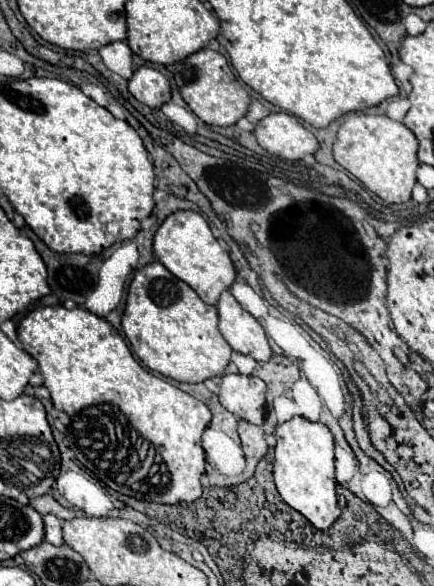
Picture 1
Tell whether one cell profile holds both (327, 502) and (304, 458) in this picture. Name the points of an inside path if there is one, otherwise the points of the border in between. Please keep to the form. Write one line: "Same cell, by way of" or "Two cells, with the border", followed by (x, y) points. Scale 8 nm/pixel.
Same cell, by way of (312, 481)

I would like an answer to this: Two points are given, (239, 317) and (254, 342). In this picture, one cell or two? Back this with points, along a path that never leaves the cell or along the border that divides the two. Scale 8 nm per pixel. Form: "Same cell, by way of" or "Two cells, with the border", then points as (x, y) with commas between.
Same cell, by way of (243, 330)

